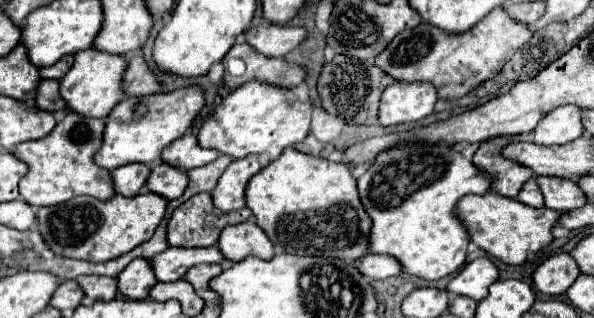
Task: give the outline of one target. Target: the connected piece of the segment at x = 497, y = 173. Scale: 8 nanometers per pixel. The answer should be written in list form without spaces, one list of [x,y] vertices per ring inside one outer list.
[[[515,135],[493,137],[489,141],[483,141],[479,145],[479,151],[473,155],[473,163],[493,177],[493,191],[505,197],[517,197],[523,183],[533,177],[531,169],[503,157],[501,153],[503,147],[513,139],[517,137]]]

